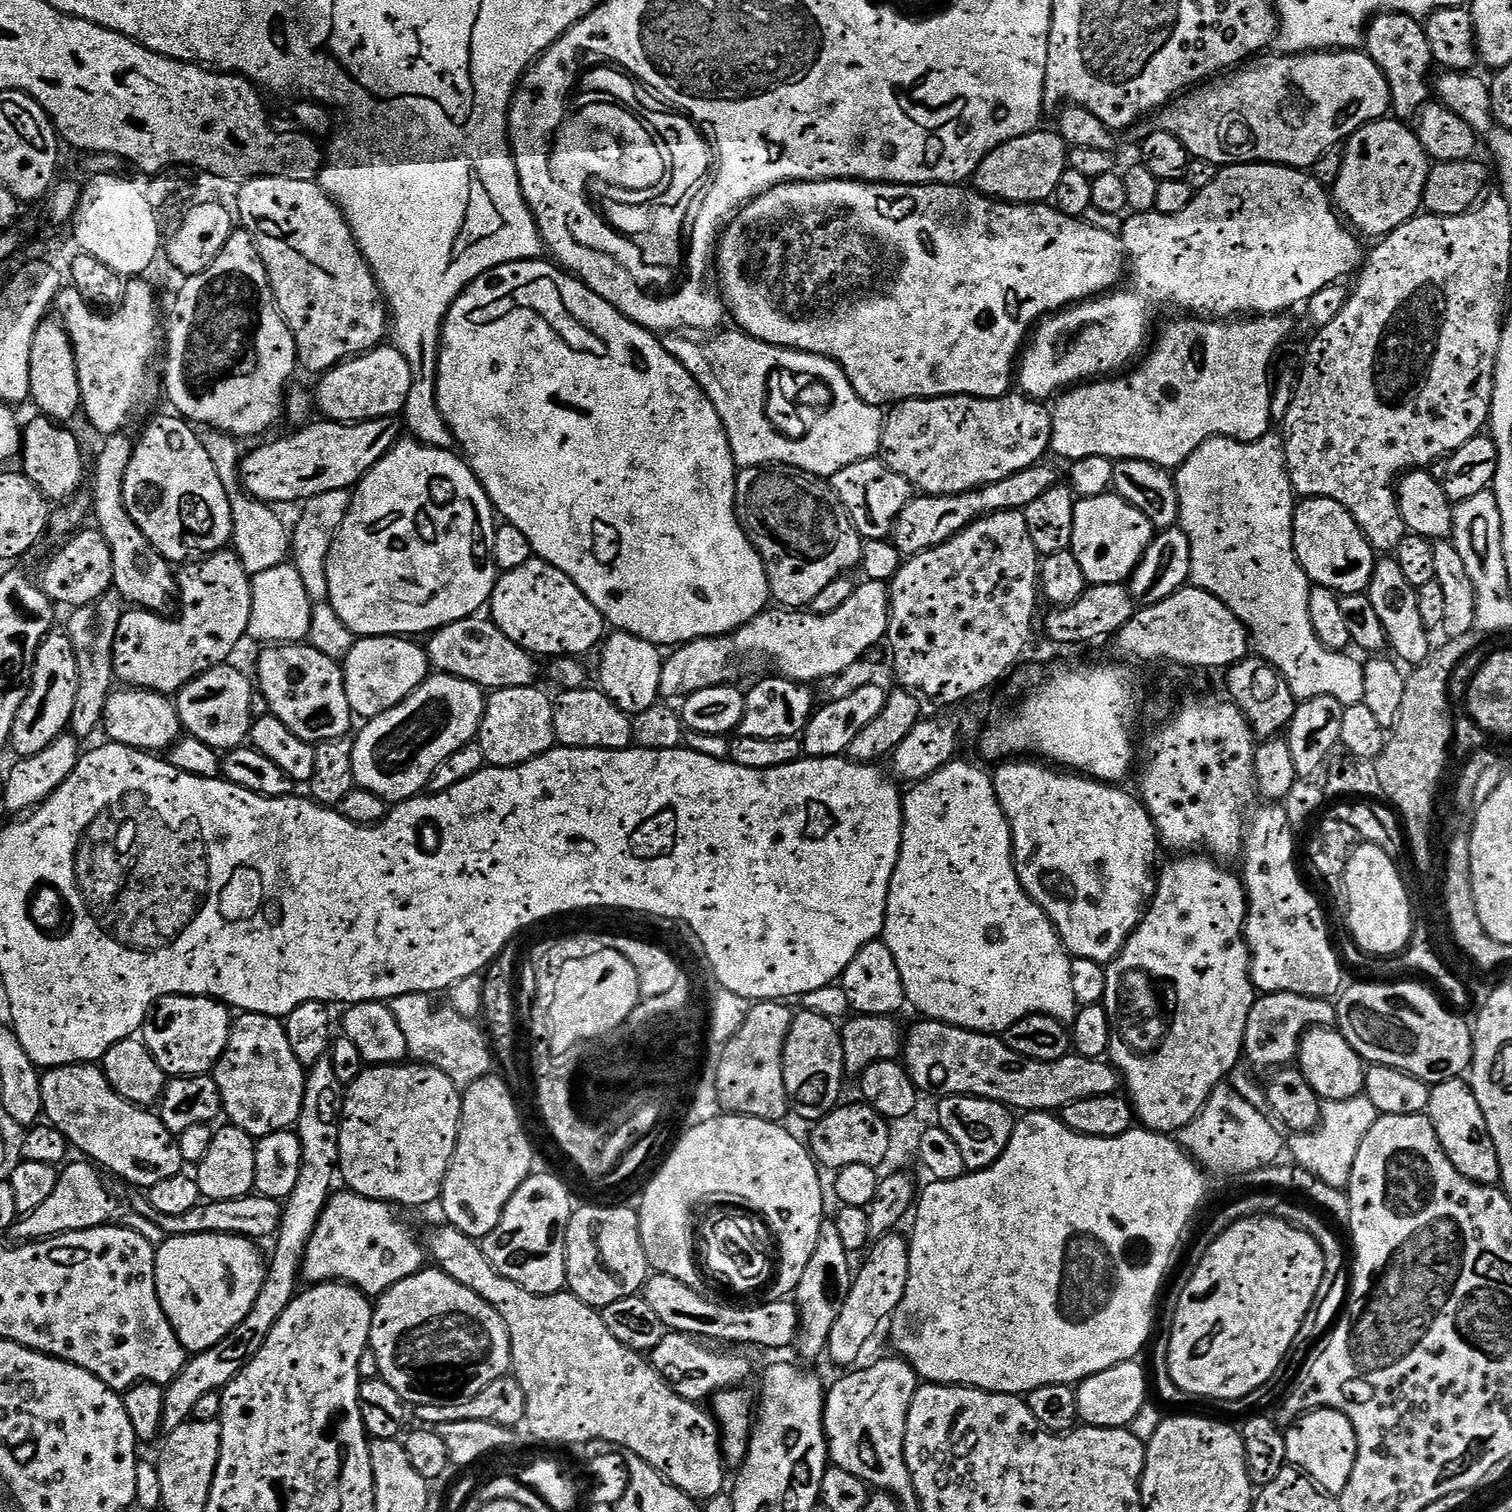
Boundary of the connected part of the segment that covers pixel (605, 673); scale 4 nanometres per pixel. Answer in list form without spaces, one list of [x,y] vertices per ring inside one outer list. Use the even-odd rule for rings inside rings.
[[[616,630],[603,641],[599,652],[600,681],[598,681],[598,687],[623,712],[635,714],[642,710],[650,710],[650,706],[657,704],[661,699],[660,683],[665,662],[665,657],[660,656],[661,649],[657,645],[646,642],[629,632]]]

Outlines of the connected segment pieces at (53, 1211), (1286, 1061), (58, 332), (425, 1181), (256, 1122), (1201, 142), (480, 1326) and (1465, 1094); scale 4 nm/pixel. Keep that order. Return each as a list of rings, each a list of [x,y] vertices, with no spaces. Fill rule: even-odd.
[[[80,1158],[77,1164],[63,1165],[58,1182],[50,1198],[38,1206],[38,1210],[25,1212],[13,1224],[10,1233],[16,1244],[30,1244],[34,1240],[48,1240],[52,1236],[61,1236],[67,1232],[81,1232],[91,1228],[103,1228],[116,1212],[116,1204],[112,1201],[112,1192],[108,1189],[105,1173],[97,1165],[87,1159]]]
[[[1269,992],[1257,998],[1246,1018],[1243,1055],[1256,1070],[1275,1070],[1291,1065],[1299,1057],[1300,1041],[1308,1029],[1332,1028],[1337,1020],[1336,1006],[1331,999],[1323,1000],[1289,992]]]
[[[45,318],[38,330],[34,330],[34,346],[30,346],[28,395],[31,403],[36,403],[35,411],[49,420],[72,422],[68,420],[81,415],[84,399],[78,382],[78,362],[70,334],[59,319]]]
[[[405,1062],[402,1064],[381,1064],[379,1066],[365,1067],[364,1073],[353,1084],[347,1085],[344,1098],[344,1117],[340,1123],[340,1170],[342,1177],[351,1191],[357,1192],[371,1200],[383,1200],[384,1203],[393,1206],[400,1204],[433,1204],[440,1199],[440,1193],[444,1191],[444,1179],[448,1173],[448,1167],[452,1165],[452,1155],[456,1153],[456,1139],[460,1133],[460,1102],[461,1089],[456,1087],[442,1070],[433,1068],[431,1064],[419,1062]]]
[[[245,1012],[235,1017],[230,1042],[216,1063],[214,1079],[222,1094],[223,1115],[253,1138],[289,1131],[302,1110],[305,1065],[294,1058],[290,1038],[275,1016]]]
[[[1325,50],[1323,52],[1308,52],[1305,54],[1260,54],[1247,66],[1225,75],[1223,78],[1213,79],[1205,82],[1181,95],[1171,106],[1165,107],[1159,113],[1159,127],[1163,131],[1182,138],[1182,142],[1190,150],[1190,154],[1197,160],[1214,162],[1221,166],[1234,164],[1283,164],[1286,168],[1299,168],[1301,170],[1311,169],[1311,164],[1316,164],[1336,143],[1345,138],[1353,136],[1362,126],[1371,124],[1374,120],[1385,119],[1392,108],[1392,91],[1382,74],[1382,70],[1374,63],[1371,56],[1364,50]]]
[[[435,1266],[425,1267],[418,1274],[398,1282],[375,1301],[368,1343],[371,1355],[376,1355],[379,1379],[394,1386],[409,1406],[469,1400],[482,1394],[490,1382],[498,1382],[498,1378],[509,1375],[512,1366],[510,1334],[498,1310]]]
[[[1457,1078],[1431,1085],[1426,1115],[1438,1134],[1442,1150],[1448,1155],[1458,1174],[1470,1178],[1475,1184],[1500,1184],[1498,1150],[1494,1146],[1494,1138],[1490,1138],[1486,1114],[1482,1114],[1482,1106],[1478,1106],[1478,1098],[1472,1093],[1472,1085],[1467,1079]]]

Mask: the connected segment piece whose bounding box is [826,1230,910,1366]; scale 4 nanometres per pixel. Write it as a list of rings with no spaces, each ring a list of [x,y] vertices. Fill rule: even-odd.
[[[895,1230],[877,1239],[867,1249],[866,1257],[868,1258],[853,1275],[845,1304],[828,1336],[826,1352],[829,1357],[832,1355],[834,1363],[848,1364],[844,1366],[855,1365],[857,1363],[855,1360],[863,1354],[864,1347],[875,1338],[876,1331],[883,1324],[885,1327],[891,1321],[892,1316],[896,1313],[896,1308],[906,1294],[906,1282],[910,1278],[909,1243],[907,1235]]]

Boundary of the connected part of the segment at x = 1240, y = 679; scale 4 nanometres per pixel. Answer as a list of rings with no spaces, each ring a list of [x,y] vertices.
[[[1250,654],[1247,659],[1227,669],[1226,676],[1227,695],[1242,710],[1252,727],[1253,737],[1260,742],[1279,737],[1291,724],[1298,703],[1284,675],[1268,661],[1261,660],[1259,655]]]

